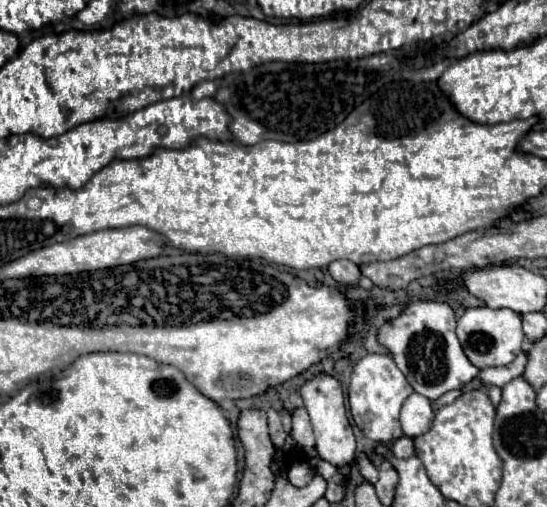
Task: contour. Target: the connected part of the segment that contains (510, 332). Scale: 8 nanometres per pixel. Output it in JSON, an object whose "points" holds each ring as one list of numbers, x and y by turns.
{"points":[[478,306,470,308,464,312,464,316,458,320,458,330,456,330,460,344,478,368,488,368,488,366,504,366,510,364,524,348,524,332,522,332,522,316,512,312,512,310,494,310,488,306]]}

